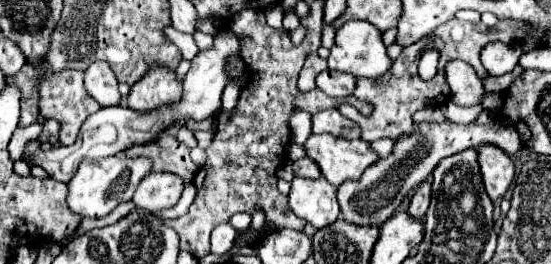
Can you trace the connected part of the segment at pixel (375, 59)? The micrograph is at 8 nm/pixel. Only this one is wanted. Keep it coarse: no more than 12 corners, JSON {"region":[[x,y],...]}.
{"region":[[376,26],[336,30],[328,68],[378,78],[390,68]]}

